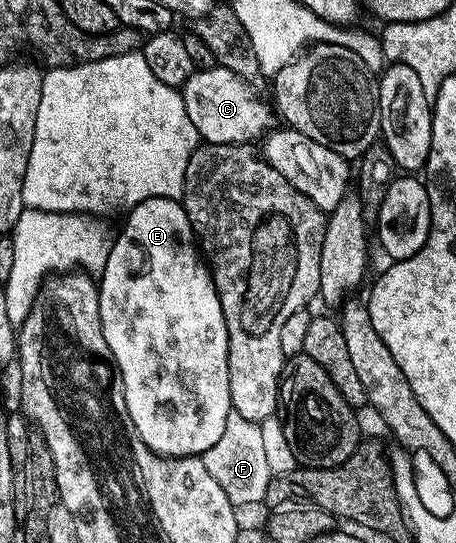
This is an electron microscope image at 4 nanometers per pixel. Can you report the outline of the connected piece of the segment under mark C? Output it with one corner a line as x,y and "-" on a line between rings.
217,66
197,69
180,91
192,126
196,126
199,137
207,144
250,144
275,127
275,109
231,70

